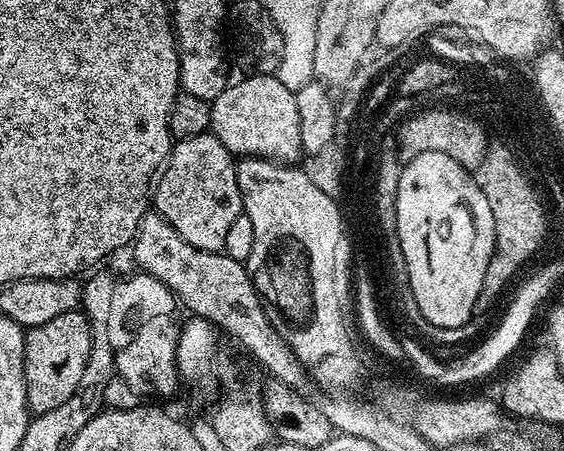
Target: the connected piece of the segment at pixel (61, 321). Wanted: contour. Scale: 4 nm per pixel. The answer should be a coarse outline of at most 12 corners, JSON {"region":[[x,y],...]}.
{"region":[[76,309],[26,336],[27,409],[73,397],[89,361],[91,321]]}

